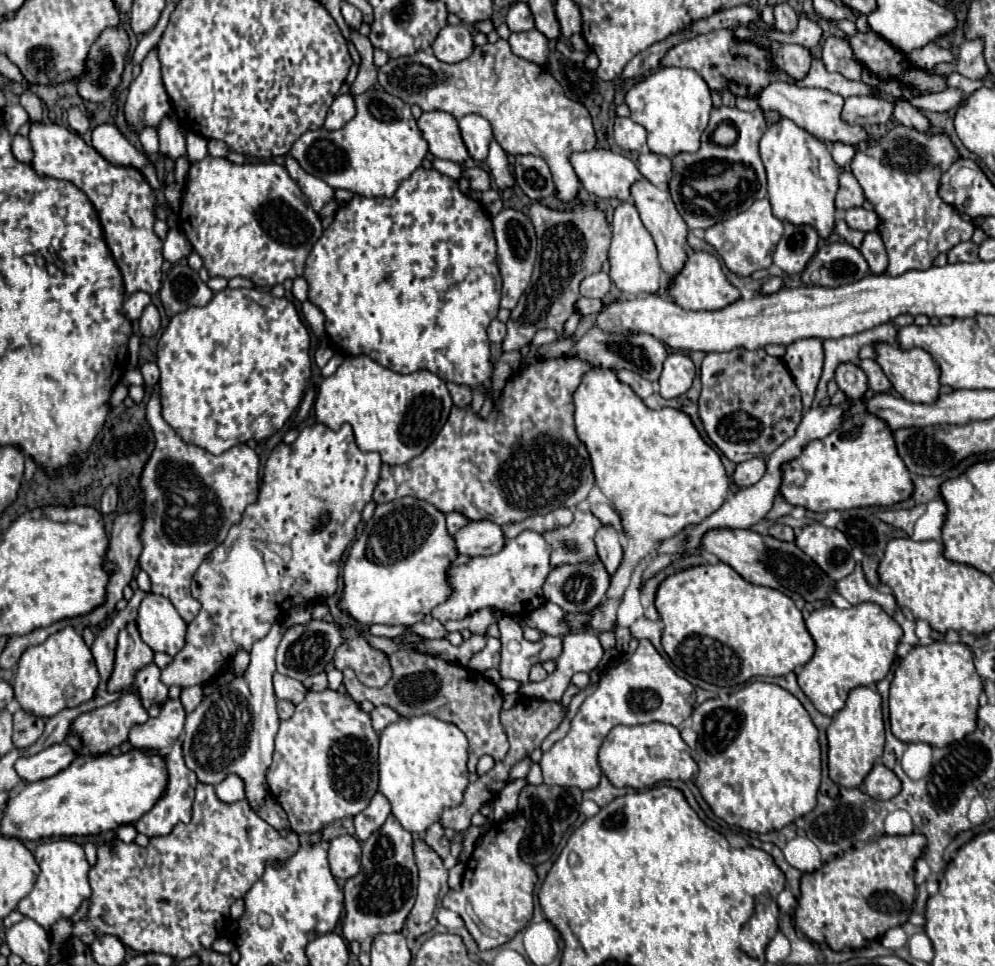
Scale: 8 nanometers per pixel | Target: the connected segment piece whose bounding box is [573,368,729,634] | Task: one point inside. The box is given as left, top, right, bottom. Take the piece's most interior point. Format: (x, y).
(660, 475)

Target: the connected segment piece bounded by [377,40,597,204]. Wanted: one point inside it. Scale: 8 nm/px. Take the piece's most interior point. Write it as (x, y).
(530, 114)

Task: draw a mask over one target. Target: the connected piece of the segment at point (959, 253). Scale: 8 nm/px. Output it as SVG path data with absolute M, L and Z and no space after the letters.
M961 242L961 244L957 244L955 248L951 248L947 252L947 260L949 260L949 264L955 264L955 262L975 262L975 260L979 260L977 258L977 250L979 250L977 244Z

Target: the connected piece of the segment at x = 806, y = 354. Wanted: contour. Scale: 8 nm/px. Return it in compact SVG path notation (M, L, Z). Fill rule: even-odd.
M797 340L795 344L789 344L783 362L793 374L795 384L803 396L803 410L809 410L823 368L821 340Z

